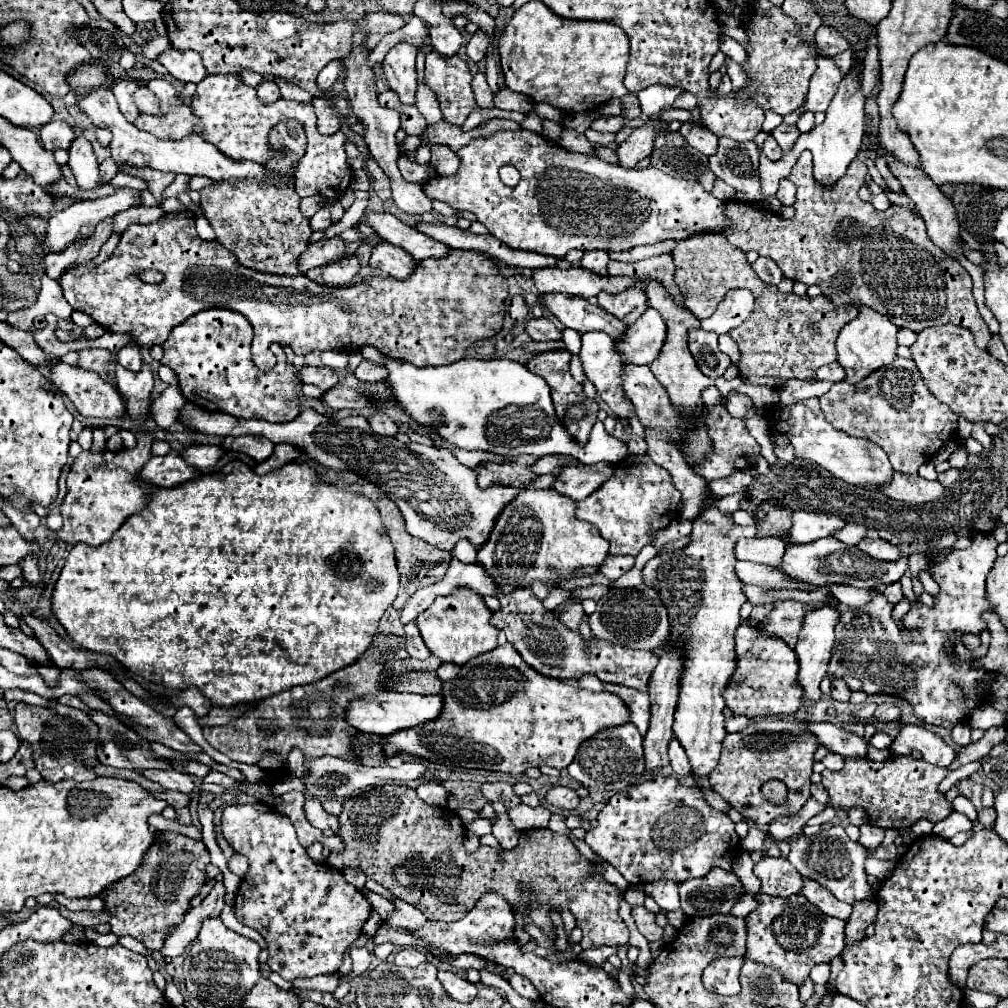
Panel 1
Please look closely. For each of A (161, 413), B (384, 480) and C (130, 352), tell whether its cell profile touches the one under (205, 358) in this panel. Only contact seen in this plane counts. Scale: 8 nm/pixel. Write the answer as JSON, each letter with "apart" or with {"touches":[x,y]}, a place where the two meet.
{"A":{"touches":[182,393]},"B":{"touches":[241,417]},"C":"apart"}

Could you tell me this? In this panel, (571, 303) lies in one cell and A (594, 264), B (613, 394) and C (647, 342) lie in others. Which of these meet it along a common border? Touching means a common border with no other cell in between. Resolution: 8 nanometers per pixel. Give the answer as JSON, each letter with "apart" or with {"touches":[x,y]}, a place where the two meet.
{"A":"apart","B":{"touches":[602,331]},"C":{"touches":[623,335]}}

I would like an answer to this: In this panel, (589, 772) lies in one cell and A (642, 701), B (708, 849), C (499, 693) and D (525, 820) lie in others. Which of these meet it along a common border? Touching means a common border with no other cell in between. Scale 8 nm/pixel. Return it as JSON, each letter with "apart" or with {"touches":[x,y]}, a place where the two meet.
{"A":{"touches":[636,728]},"B":{"touches":[632,786]},"C":{"touches":[594,735]},"D":"apart"}

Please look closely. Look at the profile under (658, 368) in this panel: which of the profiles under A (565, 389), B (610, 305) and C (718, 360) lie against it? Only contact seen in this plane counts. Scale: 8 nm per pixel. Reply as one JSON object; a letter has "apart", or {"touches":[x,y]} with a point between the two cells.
{"A":"apart","B":{"touches":[646,292]},"C":{"touches":[692,354]}}

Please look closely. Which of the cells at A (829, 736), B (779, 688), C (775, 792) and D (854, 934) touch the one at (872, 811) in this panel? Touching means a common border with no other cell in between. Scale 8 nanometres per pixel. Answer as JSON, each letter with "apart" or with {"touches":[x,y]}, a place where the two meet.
{"A":{"touches":[855,757]},"B":"apart","C":"apart","D":"apart"}

